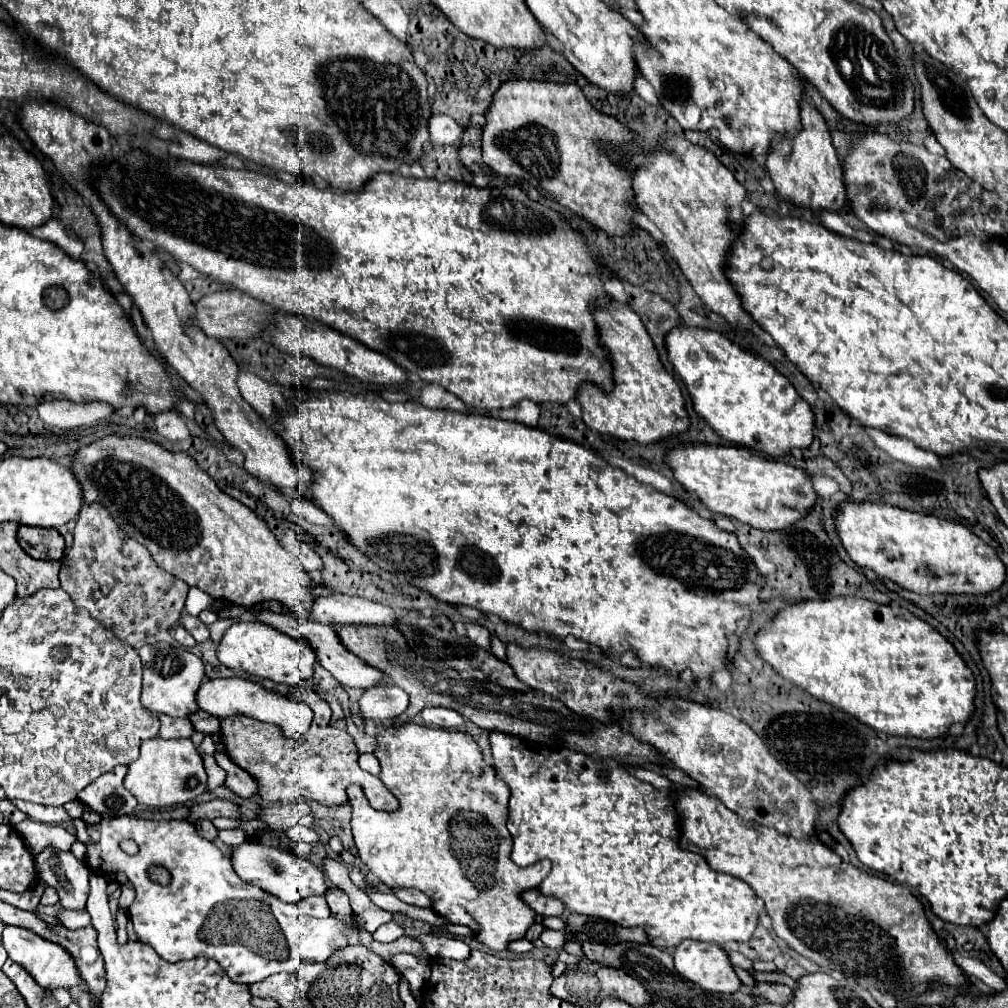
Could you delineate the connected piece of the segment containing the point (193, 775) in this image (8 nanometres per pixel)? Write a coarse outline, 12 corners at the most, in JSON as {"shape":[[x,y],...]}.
{"shape":[[148,739],[124,787],[162,809],[206,791],[190,739]]}

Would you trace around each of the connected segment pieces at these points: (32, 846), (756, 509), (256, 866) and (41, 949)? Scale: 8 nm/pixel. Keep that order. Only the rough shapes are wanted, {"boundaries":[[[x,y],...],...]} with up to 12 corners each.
{"boundaries":[[[18,823],[33,856],[45,847],[70,851],[76,835],[62,825]],[[678,443],[674,479],[710,511],[786,529],[806,471],[744,447]],[[250,839],[232,847],[236,875],[298,903],[326,895],[320,867]],[[6,925],[2,945],[44,989],[82,983],[72,955]]]}

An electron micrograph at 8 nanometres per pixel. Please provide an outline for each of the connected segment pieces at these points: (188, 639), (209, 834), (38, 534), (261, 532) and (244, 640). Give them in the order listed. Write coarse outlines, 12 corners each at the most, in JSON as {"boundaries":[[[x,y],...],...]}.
{"boundaries":[[[180,625],[170,629],[172,635],[180,645],[194,647],[192,637],[184,627]],[[202,819],[196,823],[197,832],[209,841],[218,835],[210,820]],[[18,529],[18,543],[34,559],[60,561],[64,537],[56,529]],[[136,435],[74,453],[166,573],[308,619],[310,573],[190,455]],[[234,623],[218,645],[228,669],[296,687],[314,651],[264,623]]]}

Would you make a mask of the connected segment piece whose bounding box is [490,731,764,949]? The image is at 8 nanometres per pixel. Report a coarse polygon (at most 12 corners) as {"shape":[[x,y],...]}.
{"shape":[[490,733],[518,867],[654,947],[748,941],[762,899],[678,847],[624,767]]}

